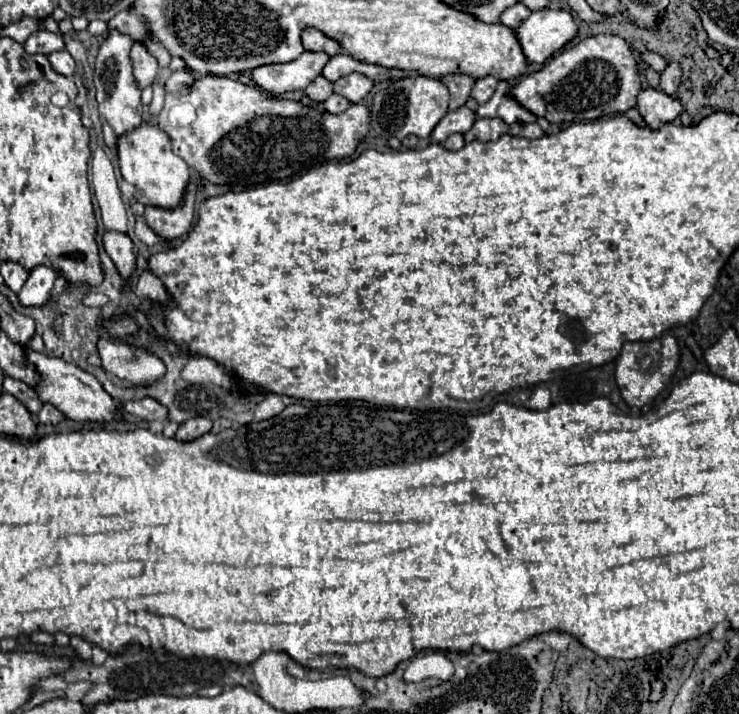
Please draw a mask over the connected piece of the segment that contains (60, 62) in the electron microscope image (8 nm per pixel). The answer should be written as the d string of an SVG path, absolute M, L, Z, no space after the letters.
M58 50L58 52L52 52L48 56L52 68L62 74L62 76L72 76L74 74L74 58L66 52L66 50Z

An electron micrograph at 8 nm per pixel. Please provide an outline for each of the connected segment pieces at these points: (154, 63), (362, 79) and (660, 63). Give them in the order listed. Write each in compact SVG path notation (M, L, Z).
M134 42L132 62L134 62L136 84L140 88L150 86L154 82L154 76L156 76L156 70L158 70L158 60L148 52L148 48L142 42Z
M354 72L354 74L348 74L348 76L340 78L334 84L334 92L344 96L344 98L348 98L352 104L356 104L356 102L360 102L372 90L372 86L374 84L372 84L370 78L366 78L364 74Z
M646 52L646 54L642 54L642 58L644 58L644 62L650 64L658 74L662 74L662 72L666 70L666 62L664 62L656 52Z

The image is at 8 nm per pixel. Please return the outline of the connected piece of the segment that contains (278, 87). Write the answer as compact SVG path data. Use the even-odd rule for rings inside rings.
M304 52L286 64L264 64L250 72L250 78L268 94L276 96L288 90L304 90L328 62L326 52Z

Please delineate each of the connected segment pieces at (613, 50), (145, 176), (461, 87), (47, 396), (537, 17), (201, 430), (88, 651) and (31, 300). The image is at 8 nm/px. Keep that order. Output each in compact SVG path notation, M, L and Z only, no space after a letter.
M598 34L554 56L548 64L544 64L542 70L524 76L516 86L510 88L508 94L534 116L538 116L540 96L544 104L542 116L550 124L572 124L622 114L636 106L636 96L640 90L642 82L632 48L618 36Z
M142 122L134 130L118 136L116 160L118 160L118 168L122 172L122 178L136 188L134 198L138 202L162 206L162 208L178 206L178 202L184 194L184 188L190 180L190 168L178 154L172 152L168 134L164 130L160 130L156 124Z
M460 72L446 74L440 78L440 82L450 90L450 110L458 110L460 106L464 106L474 86L474 78L470 78L468 74L460 74Z
M24 346L24 356L34 366L34 370L40 374L34 390L42 402L50 402L64 416L68 416L70 420L76 420L76 422L84 422L84 420L104 422L104 420L118 418L118 402L112 400L112 396L100 386L100 382L92 374L84 372L76 364L64 362L60 358L48 358L46 354L34 352L30 346Z
M538 10L532 12L516 30L516 38L528 62L544 64L556 50L576 36L576 22L564 10Z
M196 416L196 418L190 418L188 422L184 422L180 426L180 430L176 432L176 438L180 438L180 440L192 440L192 438L204 436L210 430L212 430L212 420L204 418L204 416Z
M71 636L70 637L70 645L73 650L88 663L92 660L92 648L90 643L86 642L80 636Z
M44 264L36 266L18 294L20 302L24 306L40 306L40 302L48 298L54 280L56 280L56 270L52 266L44 266Z

